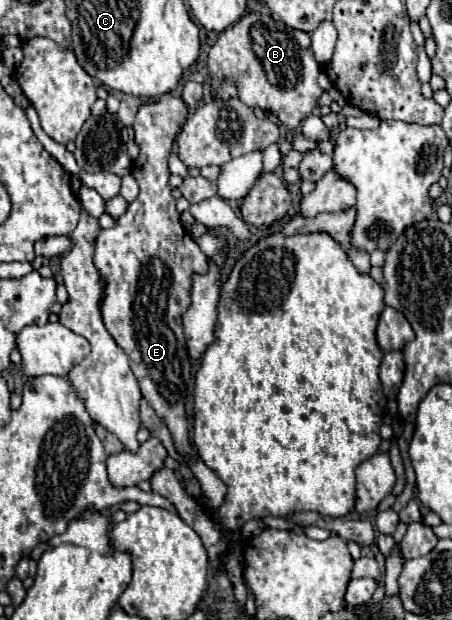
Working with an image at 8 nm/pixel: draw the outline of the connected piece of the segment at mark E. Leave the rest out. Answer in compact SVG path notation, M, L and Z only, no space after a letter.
M172 93L140 105L134 121L140 155L132 165L140 195L128 205L126 213L118 217L116 227L102 229L96 239L94 263L106 283L106 297L102 301L104 325L114 341L126 351L144 399L166 423L178 455L188 465L192 445L184 415L184 399L192 379L192 361L186 349L182 315L190 307L192 275L204 275L208 271L208 259L182 227L176 199L168 183L168 155L186 115L186 103Z

